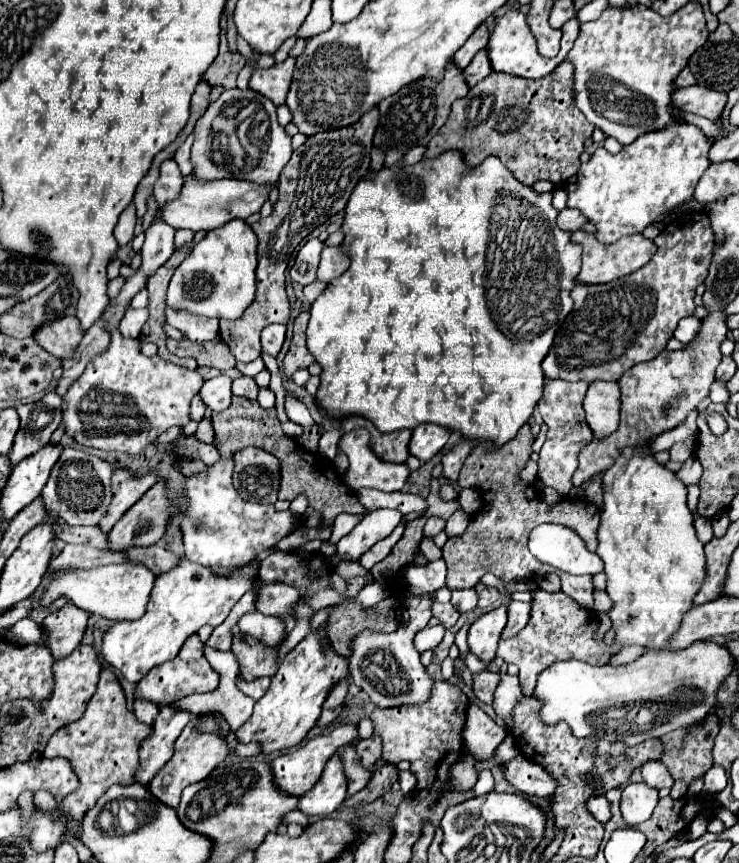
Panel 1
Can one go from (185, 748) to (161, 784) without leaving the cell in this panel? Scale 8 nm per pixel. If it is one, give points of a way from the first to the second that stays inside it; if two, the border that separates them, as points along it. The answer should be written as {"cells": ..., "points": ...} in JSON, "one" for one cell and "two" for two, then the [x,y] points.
{"cells":"one","points":[[158,780]]}

